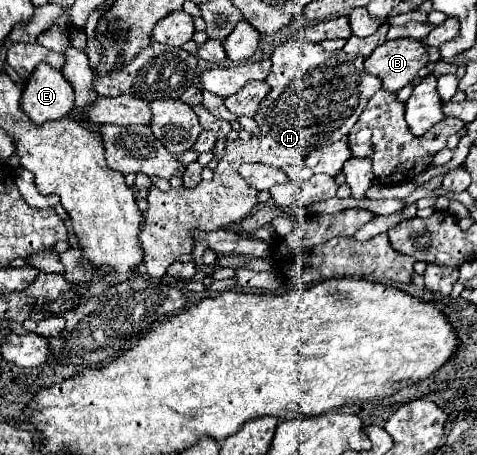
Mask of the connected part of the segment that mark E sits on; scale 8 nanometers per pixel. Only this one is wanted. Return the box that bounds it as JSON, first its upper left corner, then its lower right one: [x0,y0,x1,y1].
[21,64,73,124]

